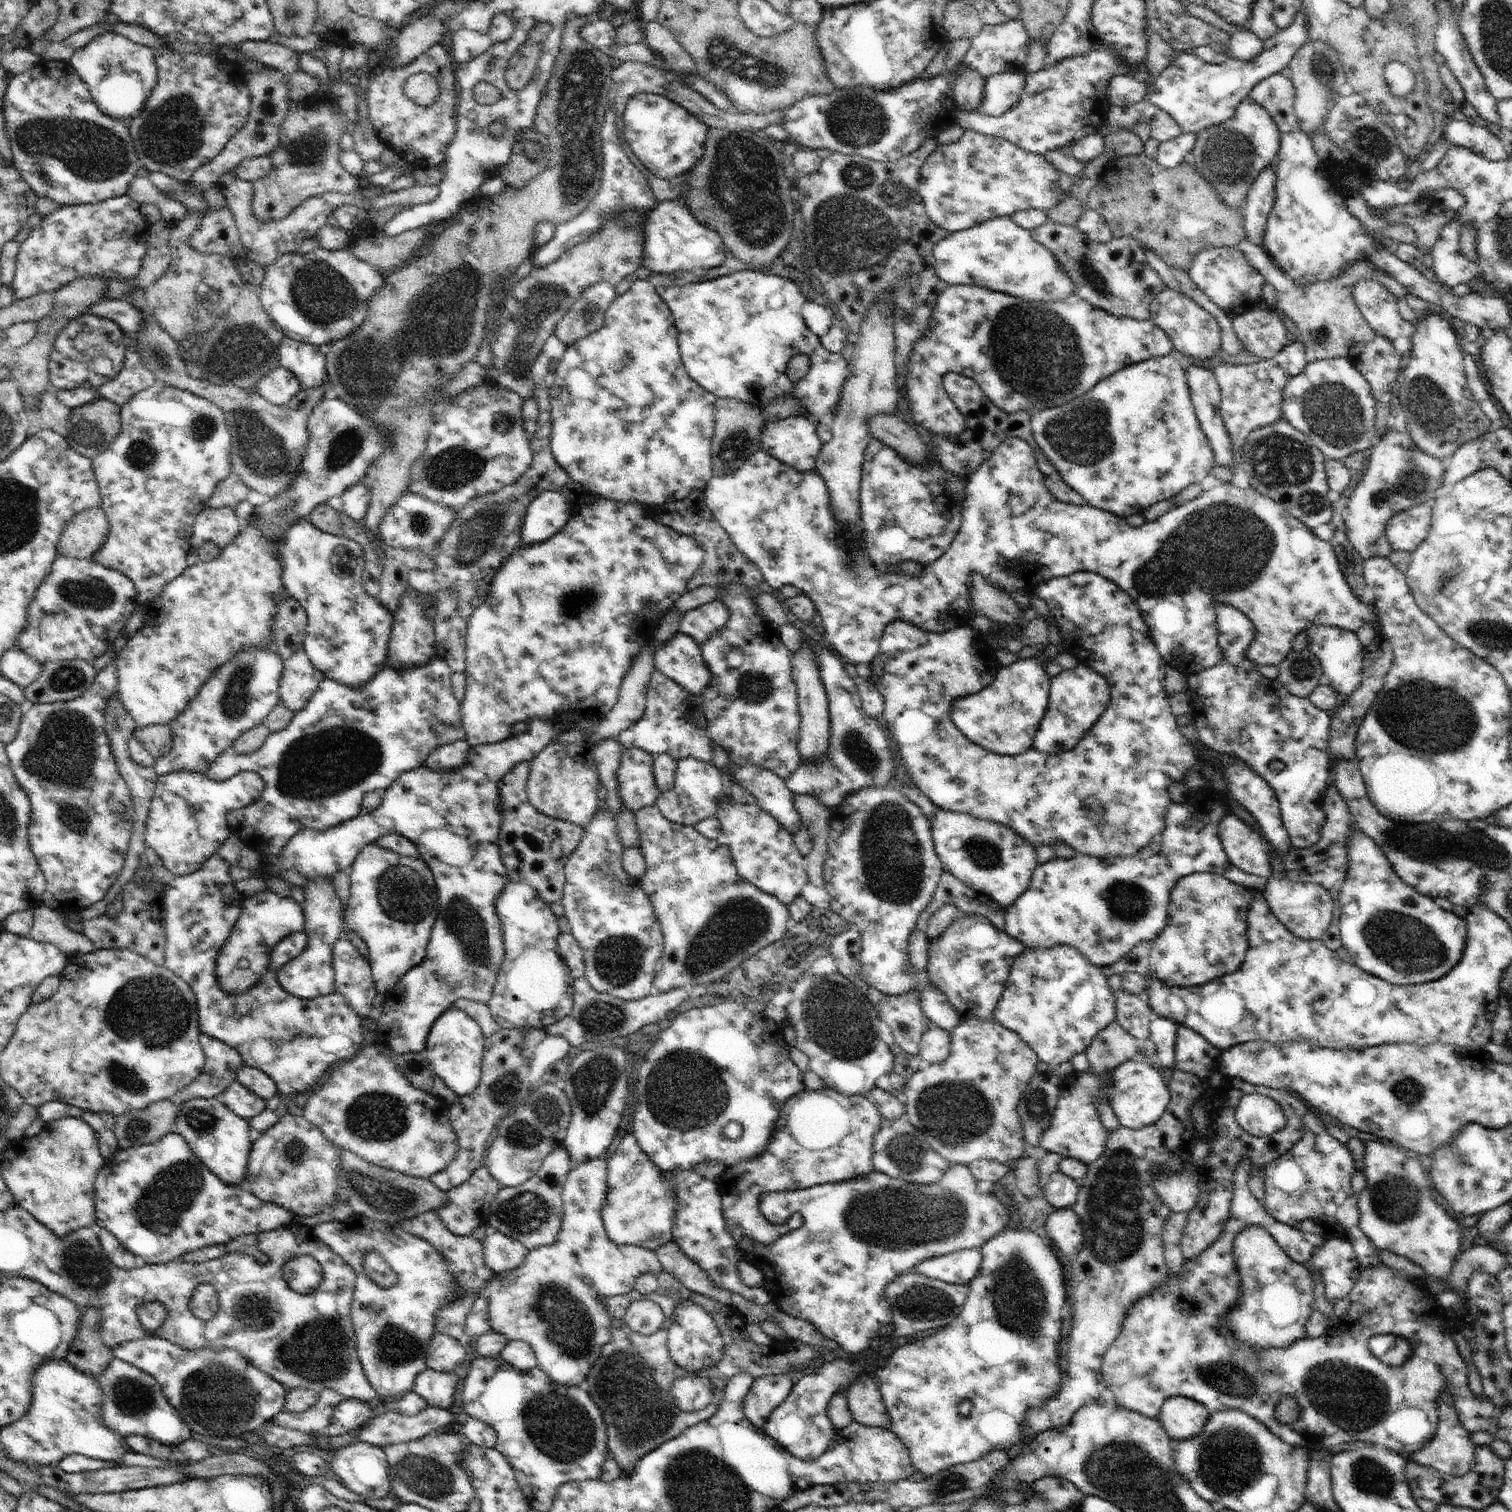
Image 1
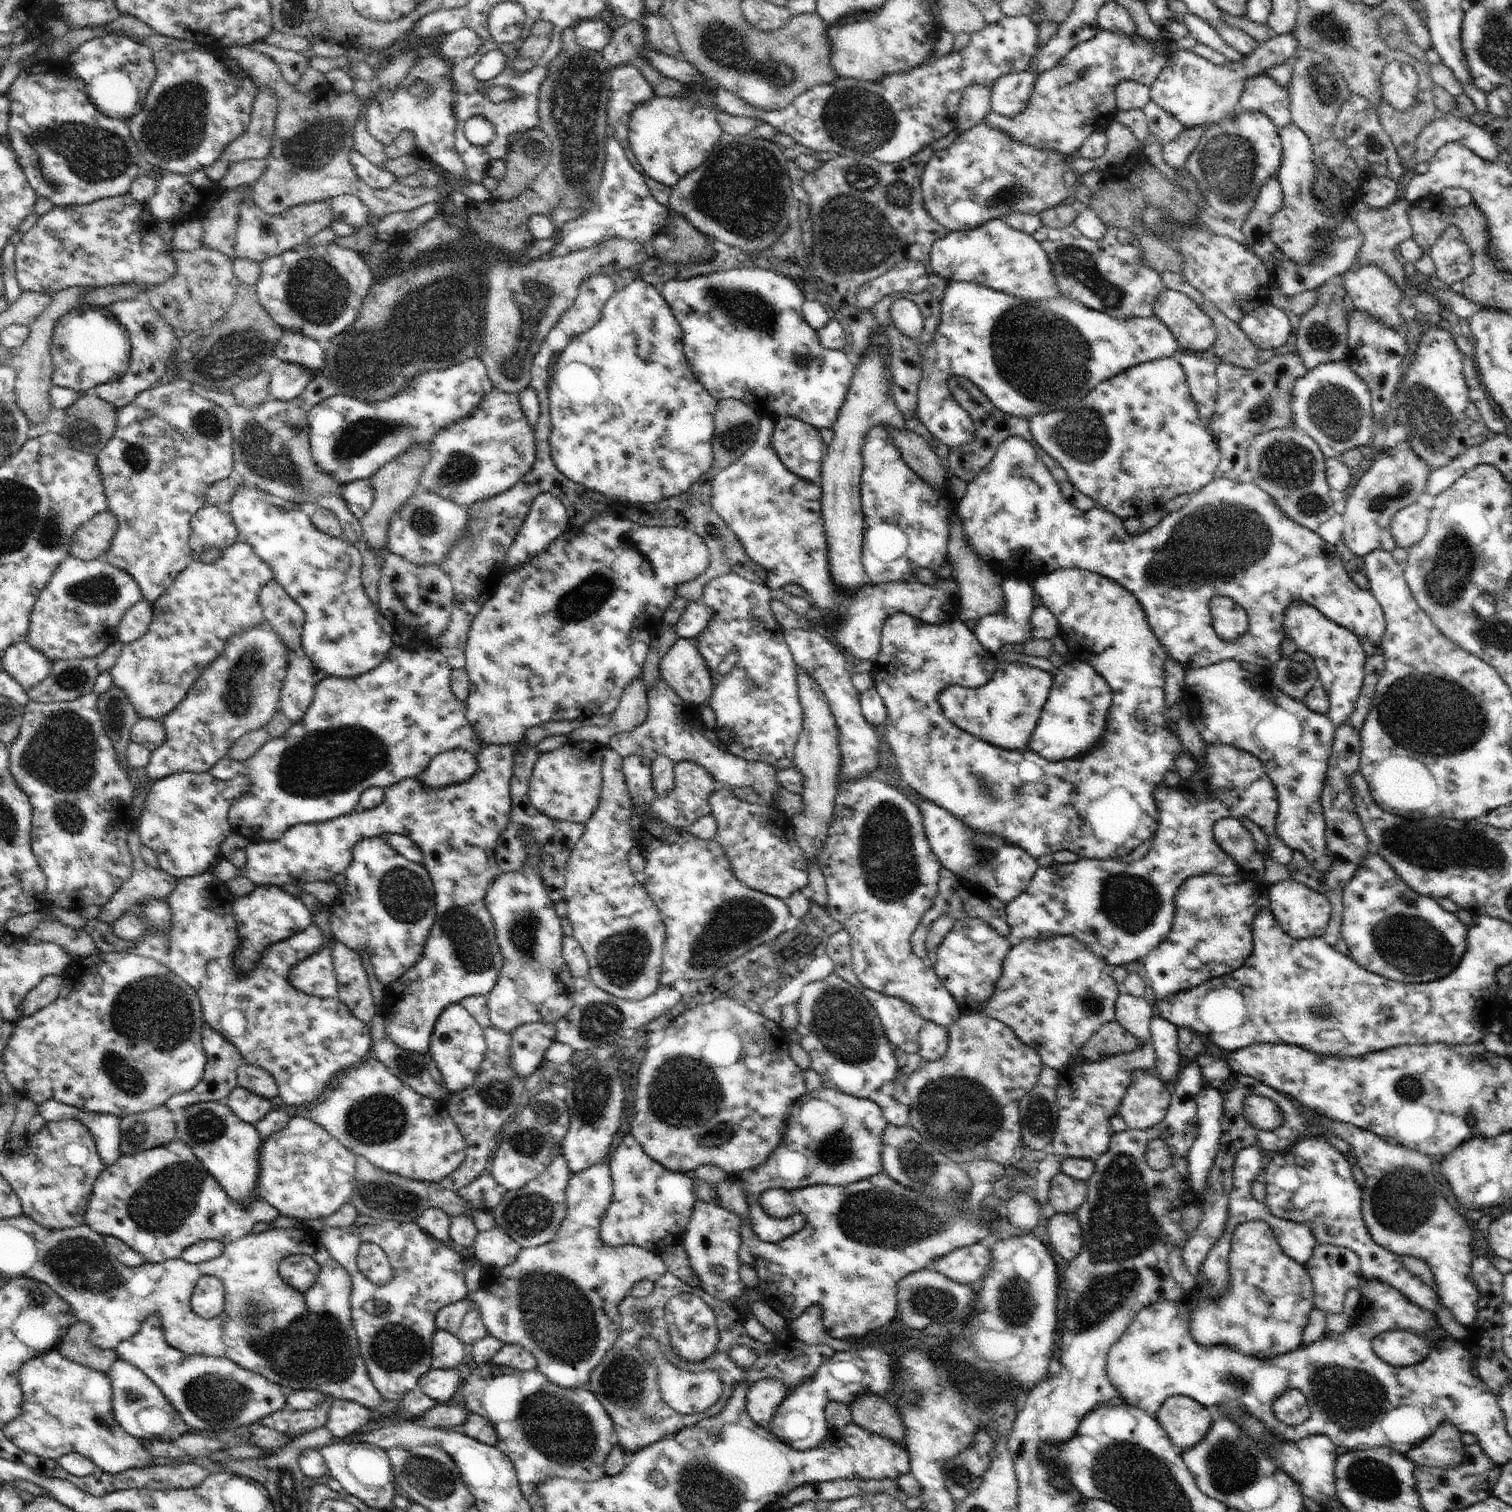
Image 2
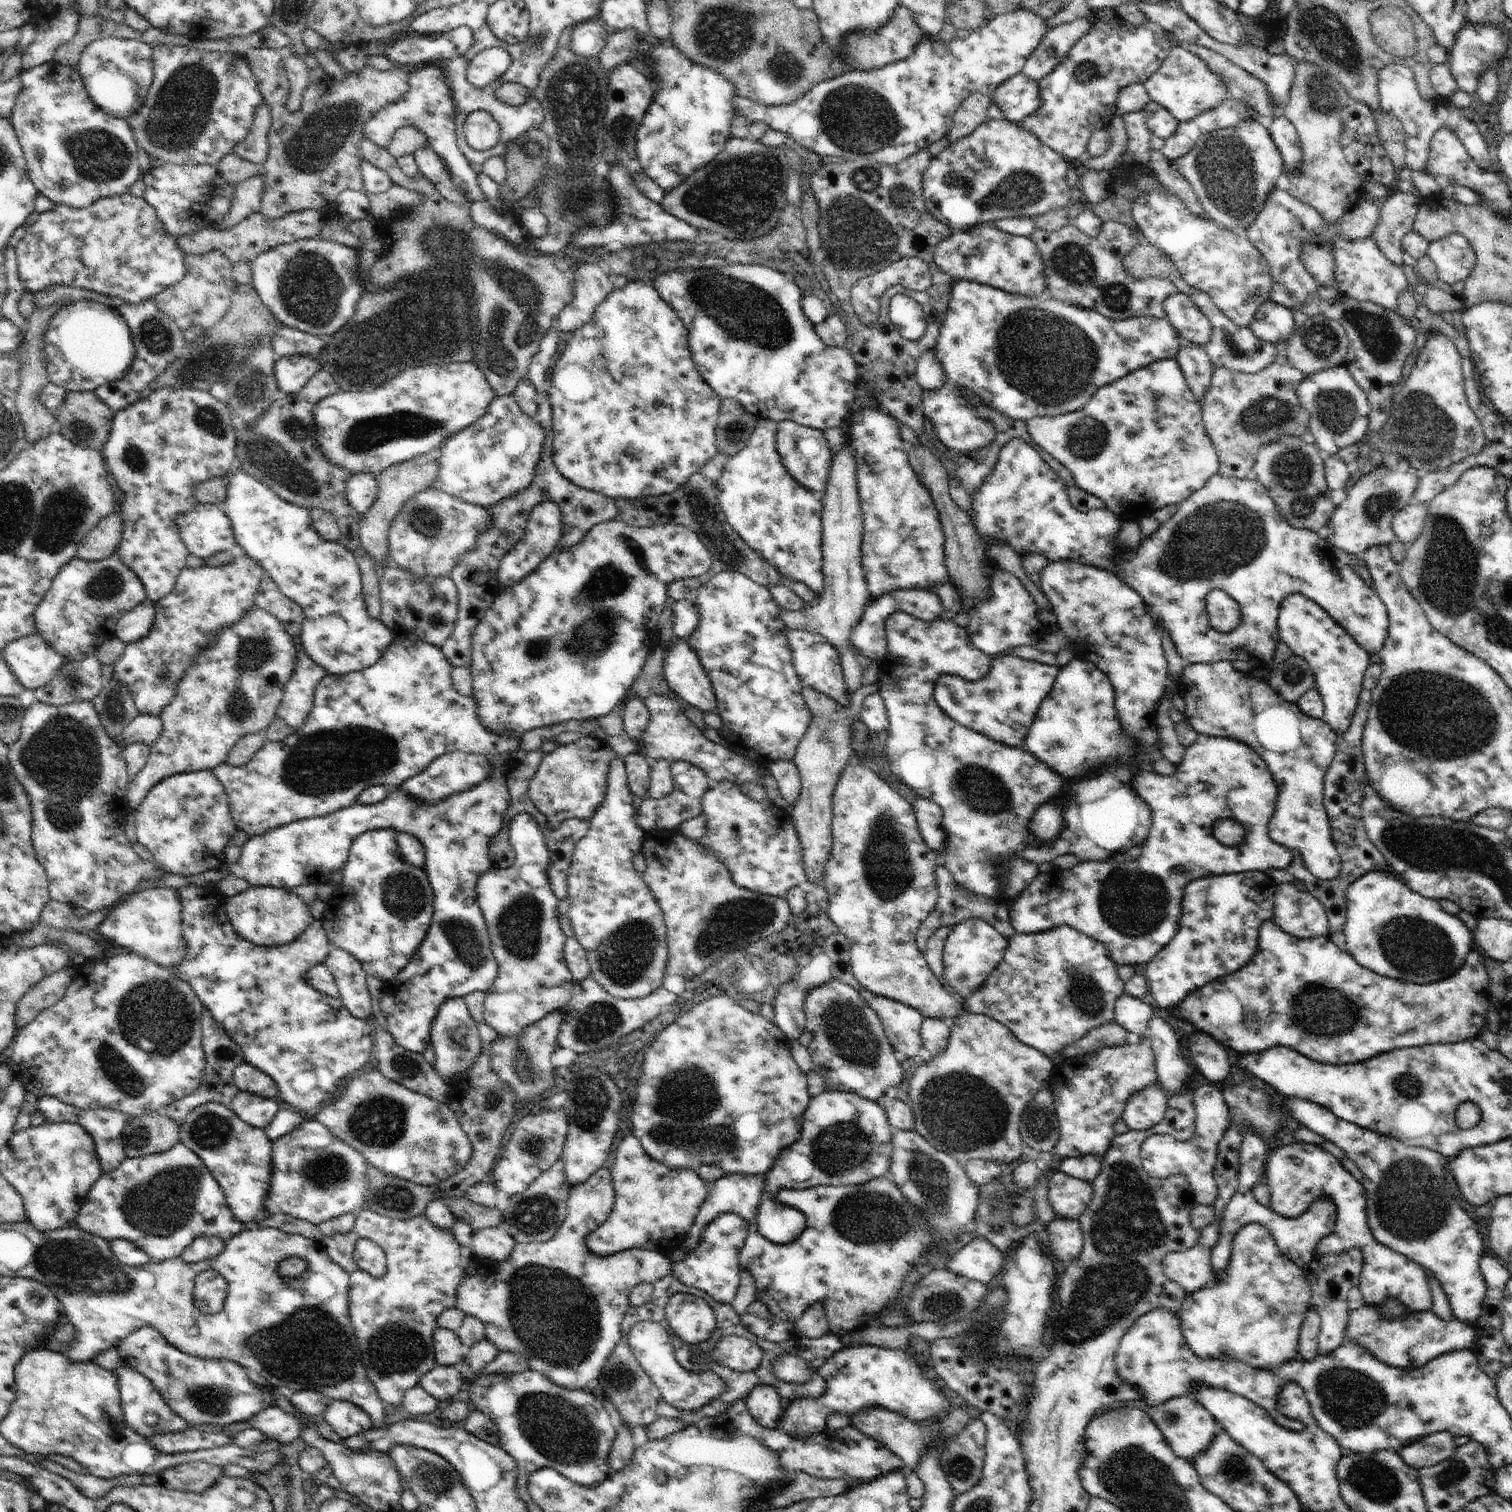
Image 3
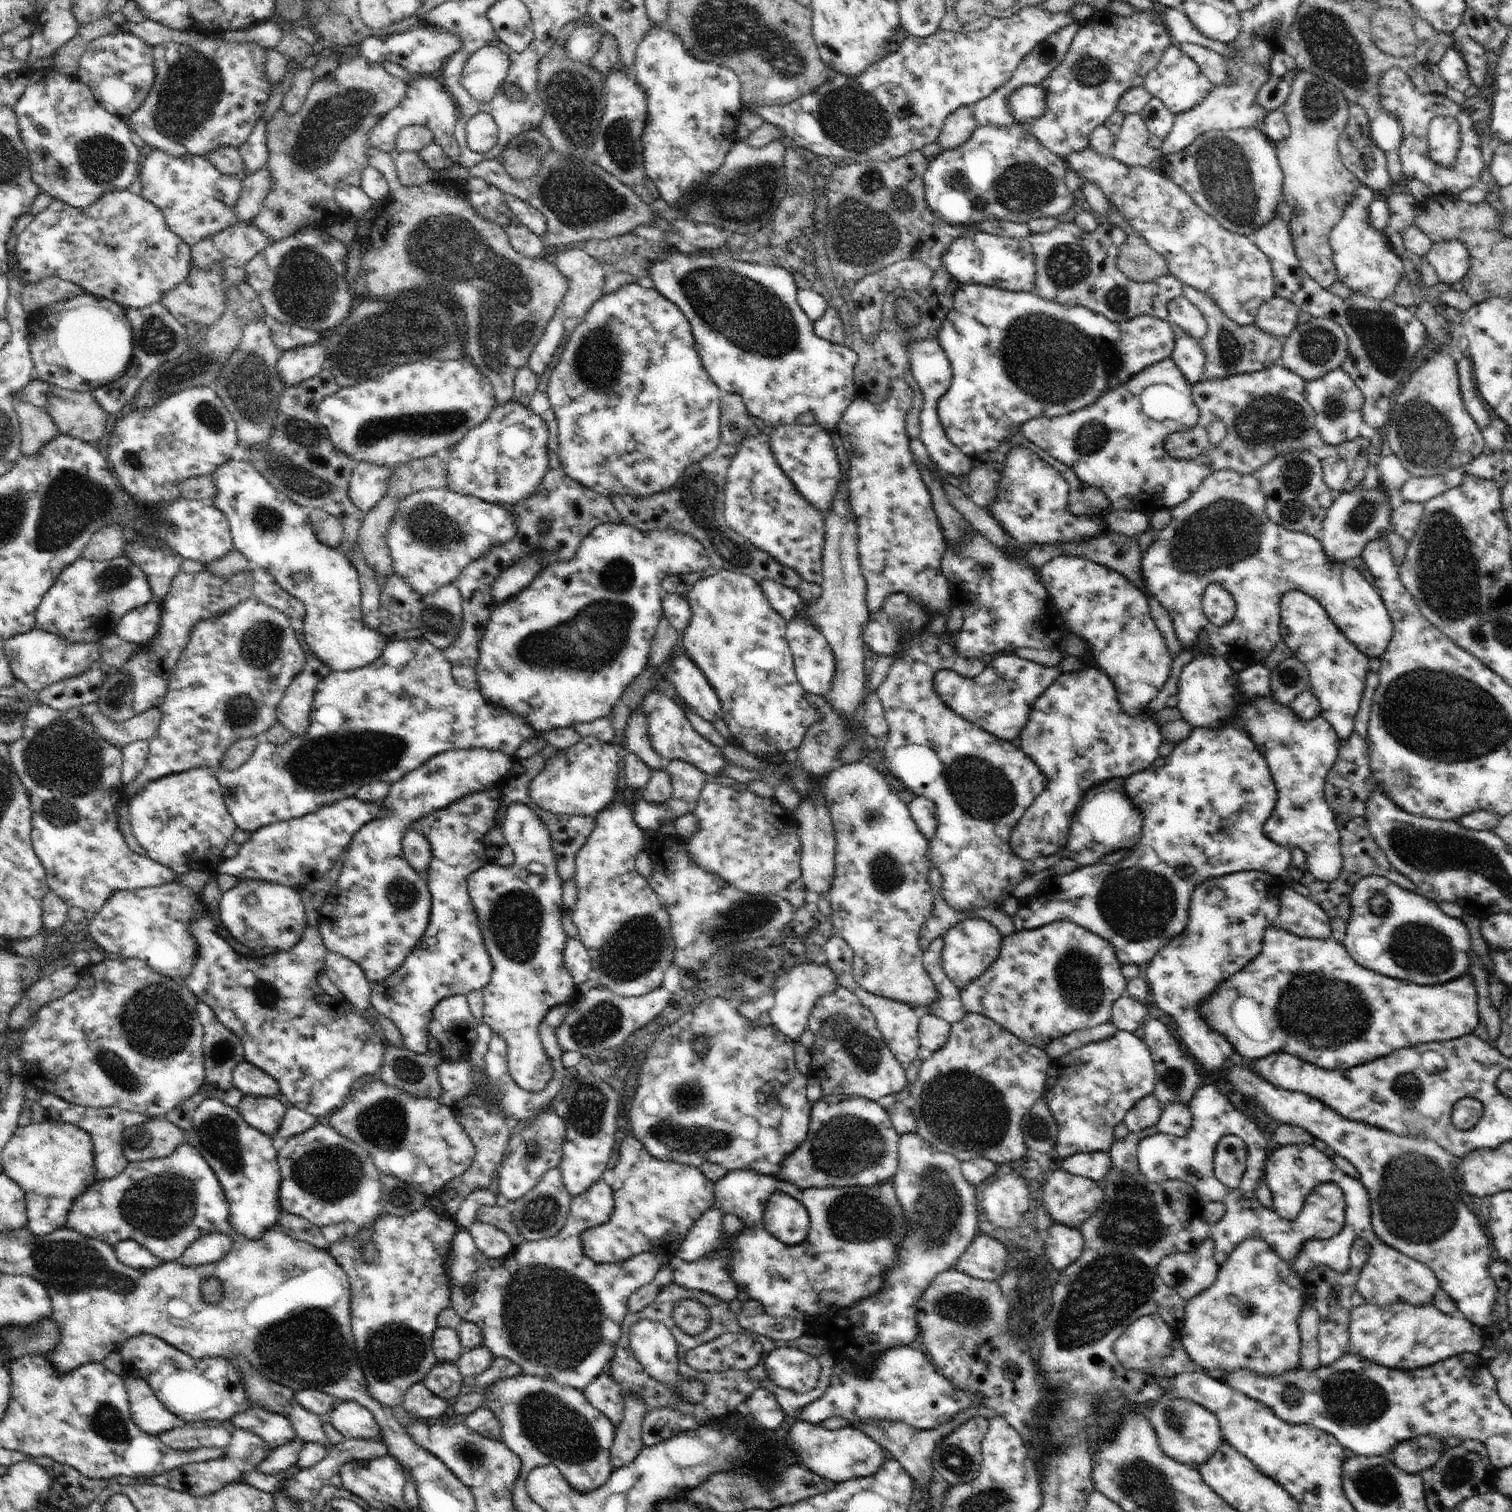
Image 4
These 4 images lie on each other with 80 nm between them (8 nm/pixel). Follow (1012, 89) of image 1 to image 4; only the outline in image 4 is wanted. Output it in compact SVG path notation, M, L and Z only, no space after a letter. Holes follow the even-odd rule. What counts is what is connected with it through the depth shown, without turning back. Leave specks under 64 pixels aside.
M1024 85L1013 90L1007 98L1007 107L1016 122L1021 124L1042 116L1047 107L1045 88L1042 85Z

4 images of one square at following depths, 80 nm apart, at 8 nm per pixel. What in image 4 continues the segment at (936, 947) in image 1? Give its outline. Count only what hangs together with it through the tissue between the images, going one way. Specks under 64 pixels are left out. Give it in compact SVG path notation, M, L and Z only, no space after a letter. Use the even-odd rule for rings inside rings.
M976 918L960 921L943 936L943 967L948 978L964 990L973 980L976 980L997 959L1000 954L1002 939L1000 931L987 920Z

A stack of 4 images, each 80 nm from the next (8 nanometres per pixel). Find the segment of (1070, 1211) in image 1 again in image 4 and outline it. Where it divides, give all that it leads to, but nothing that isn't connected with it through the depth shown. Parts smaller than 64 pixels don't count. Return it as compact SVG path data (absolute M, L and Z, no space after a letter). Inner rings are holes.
M1055 1222L1046 1234L1044 1252L1051 1268L1065 1269L1081 1255L1084 1248L1081 1229Z

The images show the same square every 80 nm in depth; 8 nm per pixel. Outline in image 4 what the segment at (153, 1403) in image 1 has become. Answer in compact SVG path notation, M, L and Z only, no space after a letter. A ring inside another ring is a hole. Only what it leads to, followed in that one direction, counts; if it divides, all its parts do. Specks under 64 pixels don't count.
M124 1374L122 1378L128 1395L129 1416L142 1432L158 1436L186 1425L184 1420L172 1414L156 1398L154 1391L143 1378L128 1374Z

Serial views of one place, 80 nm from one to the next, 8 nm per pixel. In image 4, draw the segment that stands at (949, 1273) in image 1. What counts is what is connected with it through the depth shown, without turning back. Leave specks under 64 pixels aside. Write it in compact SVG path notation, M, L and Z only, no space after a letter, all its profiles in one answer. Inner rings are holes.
M984 1233L977 1234L958 1259L955 1269L986 1282L997 1282L1004 1276L1006 1258L1008 1252L1004 1245Z

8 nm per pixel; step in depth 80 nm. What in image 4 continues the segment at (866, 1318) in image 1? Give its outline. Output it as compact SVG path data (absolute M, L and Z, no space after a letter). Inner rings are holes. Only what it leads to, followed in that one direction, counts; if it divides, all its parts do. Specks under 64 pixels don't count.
M735 1170L728 1171L728 1174L726 1174L726 1176L724 1176L723 1179L720 1179L717 1183L715 1183L714 1188L714 1206L707 1208L706 1212L703 1212L703 1215L700 1216L699 1219L696 1219L696 1222L691 1226L691 1229L685 1236L685 1239L683 1240L683 1243L680 1245L680 1248L678 1248L678 1250L676 1251L675 1256L679 1259L682 1259L683 1261L690 1262L696 1260L697 1258L702 1258L705 1254L708 1254L709 1252L721 1249L722 1245L732 1245L733 1255L731 1256L731 1260L728 1264L731 1272L730 1276L733 1278L735 1285L738 1285L740 1289L747 1290L748 1294L750 1295L750 1298L758 1300L758 1302L762 1304L765 1312L768 1313L770 1316L780 1319L796 1319L804 1321L810 1318L814 1318L818 1316L818 1314L826 1314L826 1316L828 1316L828 1314L832 1314L832 1310L834 1310L834 1308L835 1314L838 1315L840 1311L852 1308L856 1303L866 1300L867 1298L876 1296L881 1289L884 1289L887 1271L890 1271L896 1265L899 1264L899 1246L903 1242L903 1240L907 1238L907 1233L909 1232L909 1222L905 1217L905 1212L901 1207L899 1198L897 1197L893 1182L891 1180L884 1181L883 1183L875 1184L869 1187L812 1187L807 1189L799 1189L797 1186L794 1186L793 1184L776 1180L775 1176L763 1175L756 1171ZM777 1188L778 1190L782 1190L782 1192L785 1192L786 1194L789 1194L790 1196L796 1198L796 1200L798 1200L798 1202L801 1202L807 1209L807 1212L810 1217L810 1228L808 1234L799 1243L789 1245L780 1242L777 1238L774 1238L770 1233L767 1233L765 1231L765 1228L763 1227L763 1210L765 1209L766 1203L770 1198L771 1194ZM728 1213L740 1219L742 1224L745 1226L745 1230L737 1237L736 1241L730 1241L729 1238L723 1238L725 1233L721 1230L721 1224L723 1216L727 1215Z

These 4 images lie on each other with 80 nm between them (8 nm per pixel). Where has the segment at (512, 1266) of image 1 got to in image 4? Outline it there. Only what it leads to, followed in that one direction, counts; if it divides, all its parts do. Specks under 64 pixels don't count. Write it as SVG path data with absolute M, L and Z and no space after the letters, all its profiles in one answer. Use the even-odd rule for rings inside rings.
M479 1220L474 1221L468 1228L475 1245L486 1258L501 1259L514 1249L511 1238L499 1228L480 1223Z

